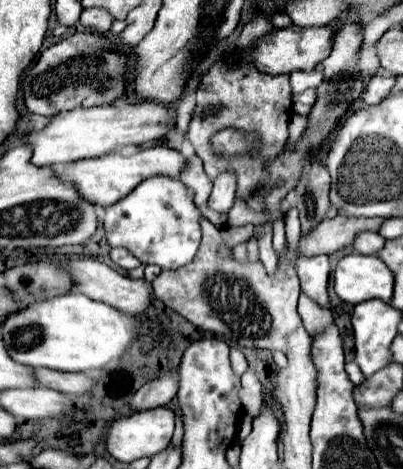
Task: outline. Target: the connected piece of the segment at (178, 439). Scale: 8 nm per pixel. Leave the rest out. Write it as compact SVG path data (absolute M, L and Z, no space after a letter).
M175 409L175 431L172 437L172 445L174 447L180 448L183 440L183 421L181 421L181 411Z

